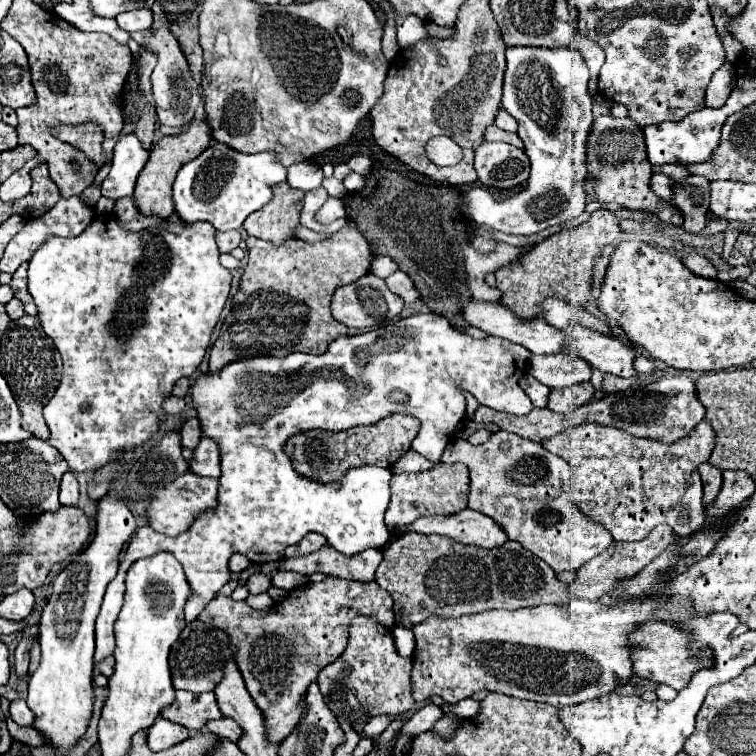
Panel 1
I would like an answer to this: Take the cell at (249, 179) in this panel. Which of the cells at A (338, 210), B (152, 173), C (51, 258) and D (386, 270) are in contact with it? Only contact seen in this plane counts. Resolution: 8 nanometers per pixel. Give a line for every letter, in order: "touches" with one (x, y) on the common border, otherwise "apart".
A: apart
B: touches (179, 171)
C: touches (201, 221)
D: apart

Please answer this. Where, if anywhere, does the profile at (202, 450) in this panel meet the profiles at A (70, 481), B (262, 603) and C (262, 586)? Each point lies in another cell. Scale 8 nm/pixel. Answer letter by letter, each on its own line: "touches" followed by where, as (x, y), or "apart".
A: apart
B: apart
C: apart

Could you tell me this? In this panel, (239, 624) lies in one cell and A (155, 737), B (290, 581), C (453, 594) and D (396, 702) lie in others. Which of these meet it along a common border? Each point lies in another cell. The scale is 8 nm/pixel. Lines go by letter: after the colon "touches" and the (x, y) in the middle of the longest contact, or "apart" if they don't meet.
A: apart
B: touches (297, 585)
C: touches (389, 596)
D: touches (348, 639)

